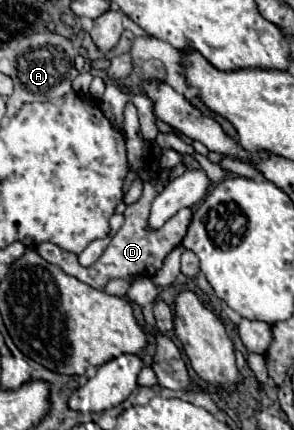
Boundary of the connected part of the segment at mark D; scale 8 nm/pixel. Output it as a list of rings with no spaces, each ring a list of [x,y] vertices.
[[[161,172],[159,174],[159,182],[157,184],[149,184],[145,182],[145,188],[143,188],[143,194],[141,198],[127,206],[125,208],[125,224],[121,226],[121,230],[111,238],[111,244],[107,246],[107,250],[101,254],[101,258],[89,266],[89,268],[83,268],[79,266],[77,262],[77,256],[71,254],[71,252],[65,252],[61,248],[57,248],[55,244],[49,244],[49,242],[43,242],[39,244],[35,250],[41,258],[45,258],[47,262],[51,264],[57,264],[63,272],[67,272],[69,276],[75,276],[77,280],[93,286],[93,288],[103,288],[111,278],[123,278],[123,276],[133,276],[133,274],[153,274],[155,270],[161,268],[163,264],[163,258],[171,252],[171,248],[175,248],[177,244],[181,244],[185,232],[187,232],[187,226],[191,222],[191,210],[189,208],[183,208],[179,210],[179,214],[175,214],[161,230],[157,232],[151,232],[147,230],[147,210],[151,208],[151,202],[153,198],[163,190],[163,186],[167,184],[167,172]]]

